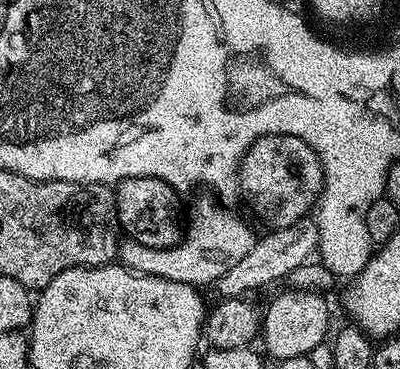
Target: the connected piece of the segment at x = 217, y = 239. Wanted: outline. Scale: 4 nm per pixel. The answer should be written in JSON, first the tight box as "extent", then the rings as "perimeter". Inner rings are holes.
{"extent":[118,197,256,288],"perimeter":[[[217,197],[198,198],[194,207],[188,210],[188,221],[184,226],[184,237],[177,246],[167,250],[148,248],[139,242],[123,241],[118,248],[121,265],[136,274],[160,276],[164,280],[176,280],[189,286],[206,288],[206,285],[217,283],[228,268],[240,264],[240,260],[254,247],[256,234],[242,218],[237,218],[230,210],[225,210]]]}

